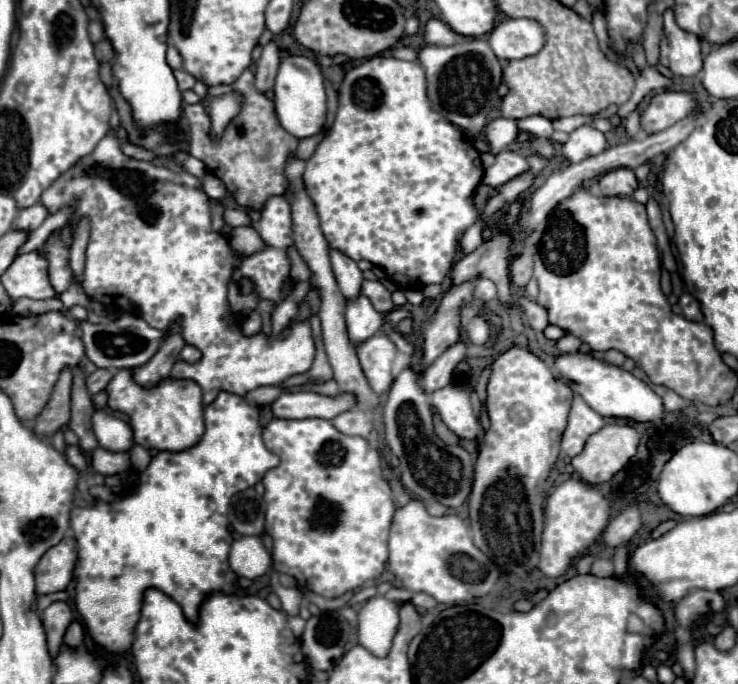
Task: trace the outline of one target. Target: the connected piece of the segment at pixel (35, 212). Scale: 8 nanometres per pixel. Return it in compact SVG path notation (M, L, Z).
M34 204L26 210L20 210L18 212L18 218L14 222L14 230L22 230L22 232L32 232L36 230L44 220L46 220L48 212L42 204Z

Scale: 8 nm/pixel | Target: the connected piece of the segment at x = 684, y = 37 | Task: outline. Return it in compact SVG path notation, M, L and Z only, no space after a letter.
M672 8L664 12L664 44L660 64L674 76L696 76L702 70L700 38L696 34L686 34L686 30L674 22Z

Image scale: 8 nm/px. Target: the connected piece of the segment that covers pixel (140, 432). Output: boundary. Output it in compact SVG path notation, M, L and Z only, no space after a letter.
M118 370L110 384L106 386L106 392L108 406L130 416L134 442L142 448L182 452L190 446L196 446L204 434L202 390L196 382L166 378L154 388L142 388L132 380L130 370Z

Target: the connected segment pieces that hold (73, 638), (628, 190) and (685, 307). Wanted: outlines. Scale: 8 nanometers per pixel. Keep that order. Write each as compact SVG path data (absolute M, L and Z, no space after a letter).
M74 620L74 622L68 626L68 630L66 630L64 642L66 642L68 646L80 646L80 644L82 644L82 638L84 638L84 628L82 628L82 624L80 624L78 620Z
M618 168L604 174L598 186L604 196L632 196L632 192L638 188L638 180L630 168Z
M684 294L684 296L680 298L680 308L682 308L682 314L684 314L688 320L694 320L694 322L700 322L700 320L702 320L700 306L698 306L698 302L696 302L690 294Z

